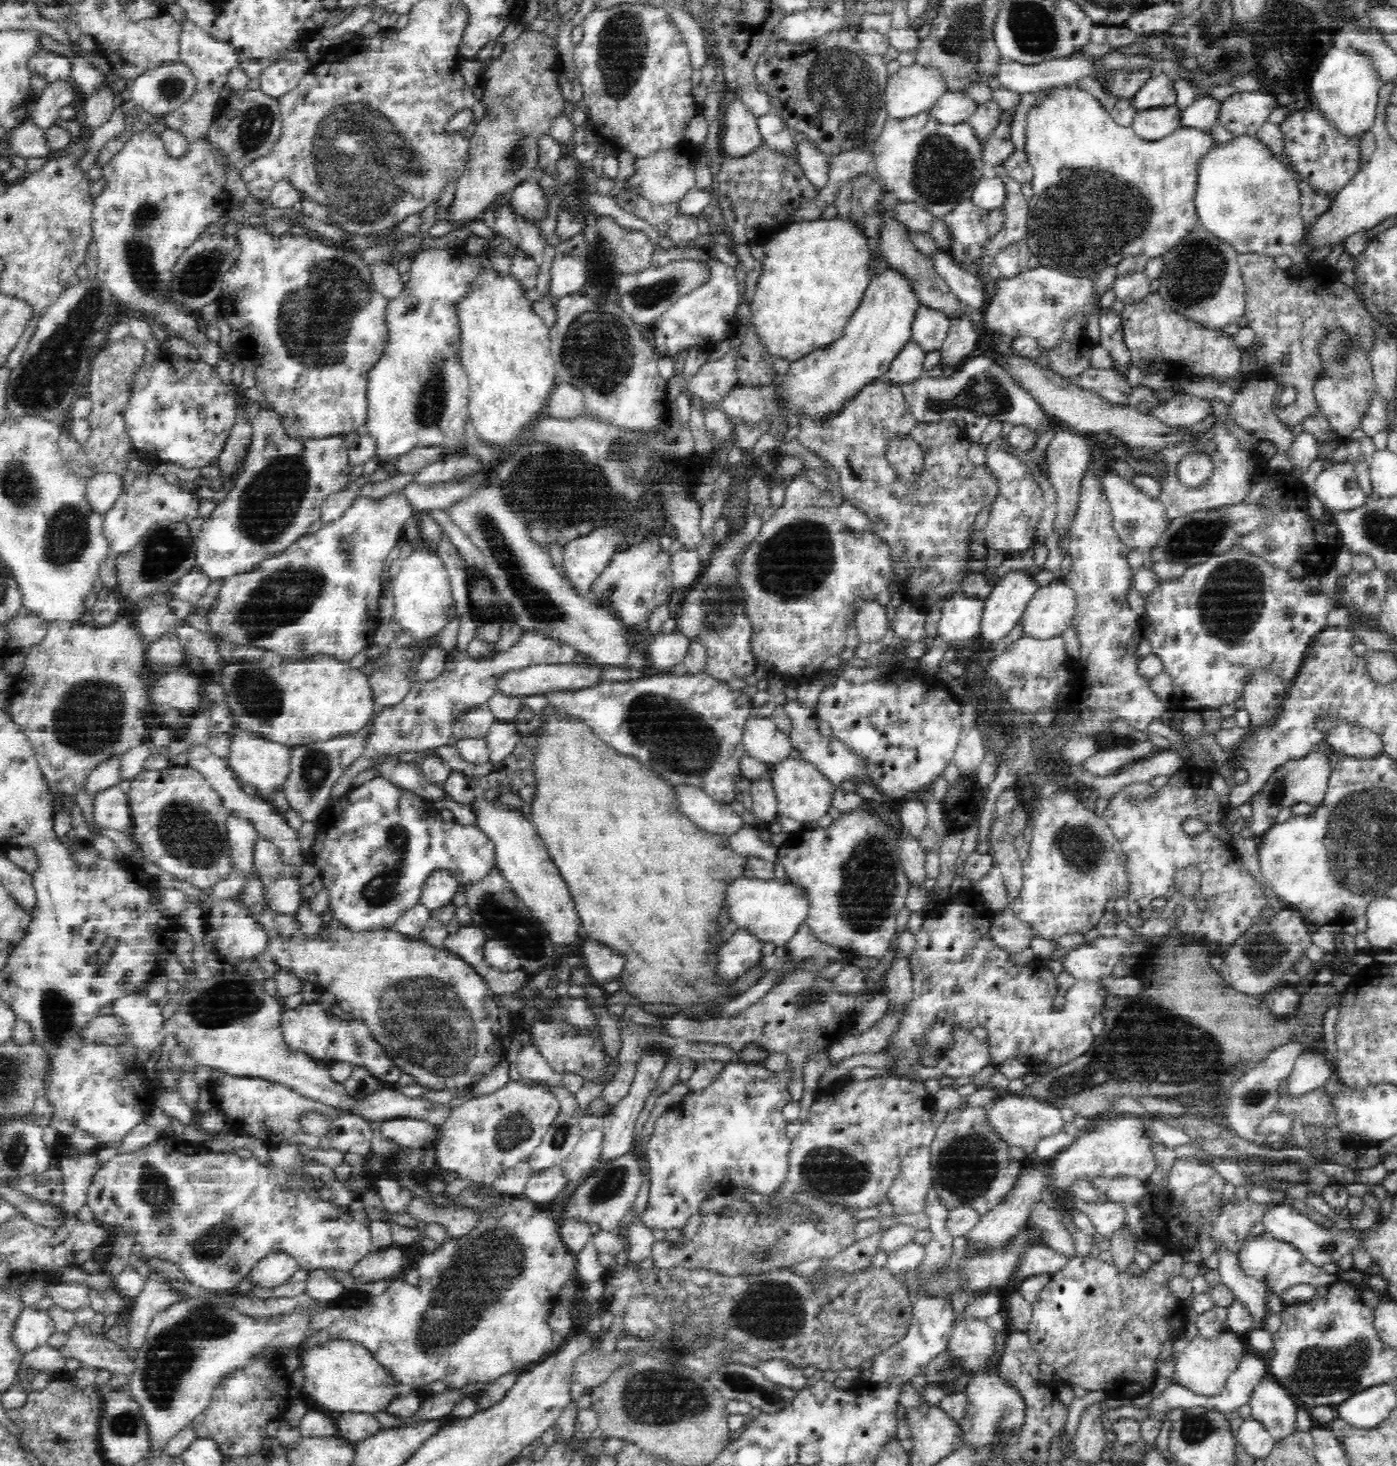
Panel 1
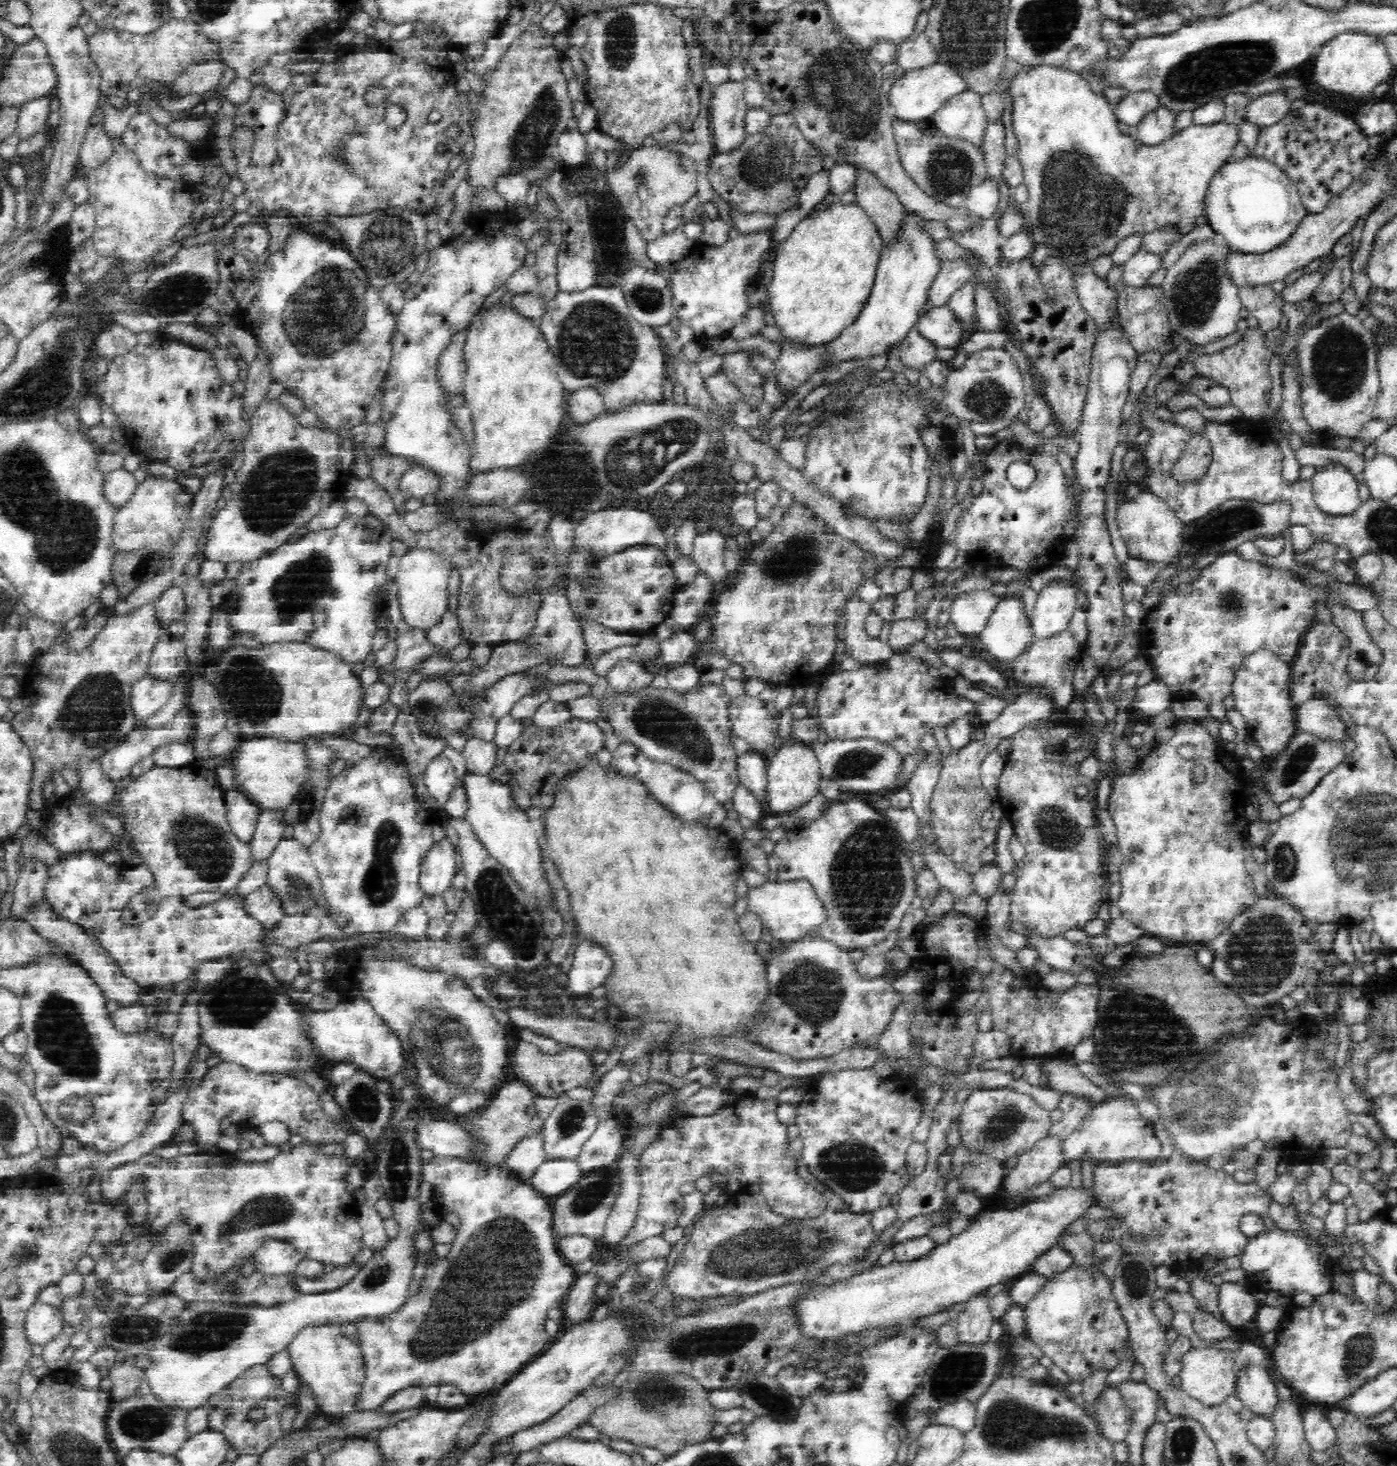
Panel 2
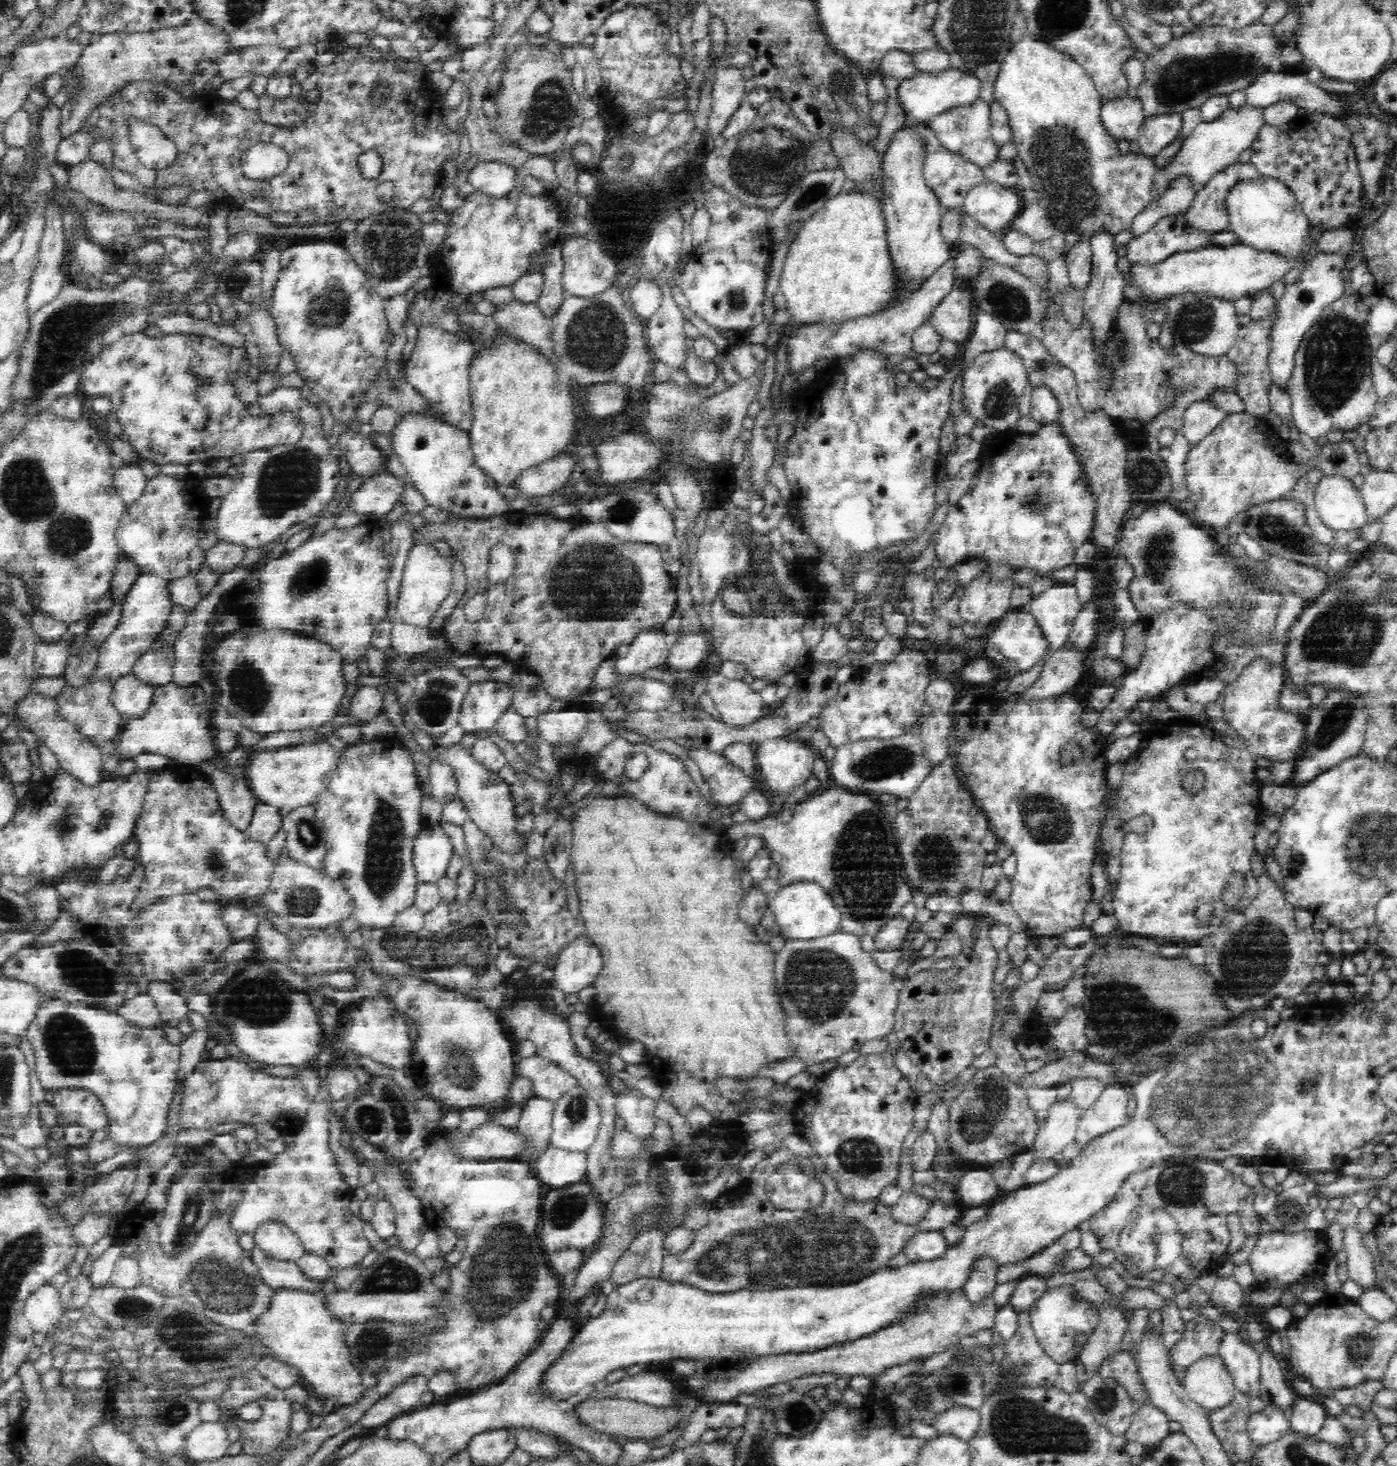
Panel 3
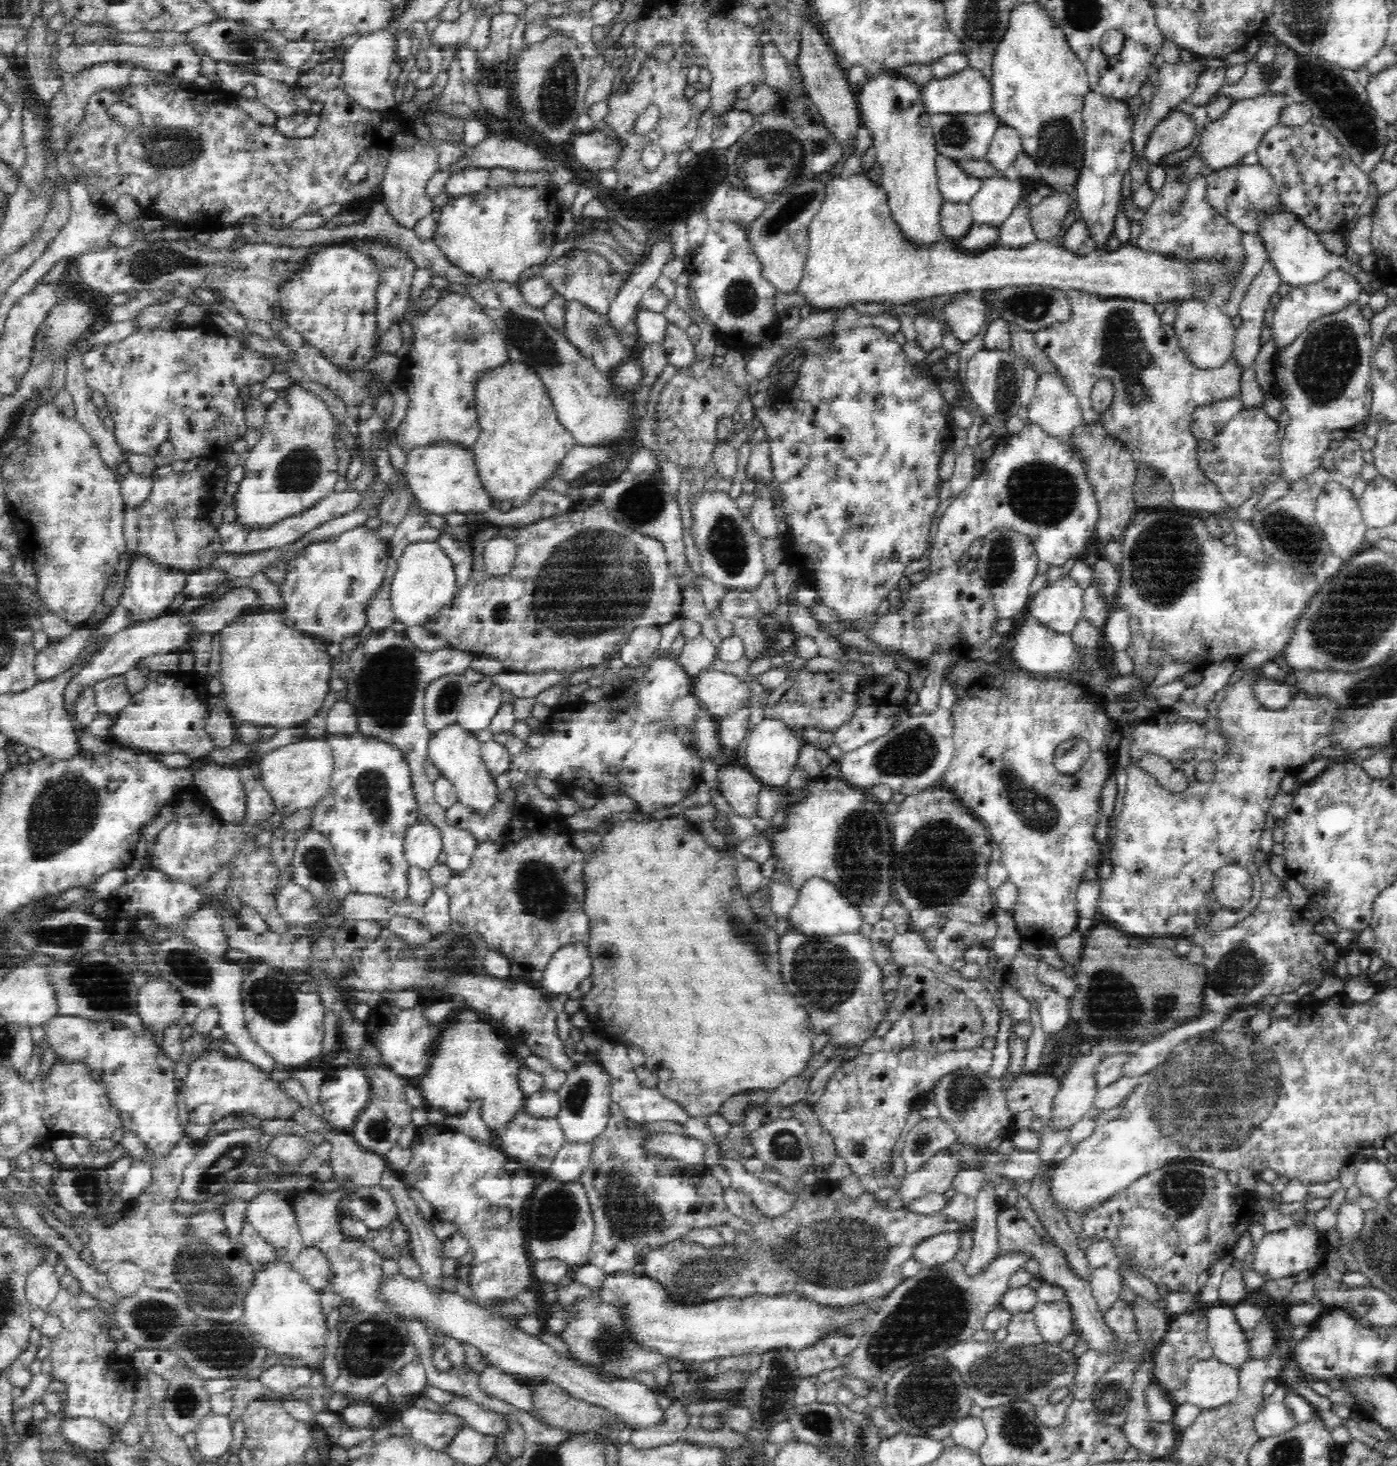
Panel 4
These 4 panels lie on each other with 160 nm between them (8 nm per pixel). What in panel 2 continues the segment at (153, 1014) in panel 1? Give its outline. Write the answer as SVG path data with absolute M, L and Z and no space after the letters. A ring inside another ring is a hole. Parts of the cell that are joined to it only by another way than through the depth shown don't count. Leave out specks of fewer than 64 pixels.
M44 905L37 911L34 911L30 920L31 926L33 926L40 936L53 941L56 946L59 945L62 950L70 953L71 958L81 960L81 966L89 970L90 976L95 980L101 990L103 990L102 993L108 999L115 999L120 1002L120 1005L137 1000L138 984L122 974L116 960L110 956L110 952L104 946L100 945L100 940L96 936L92 936L92 934L84 931L83 926L60 917L49 905Z

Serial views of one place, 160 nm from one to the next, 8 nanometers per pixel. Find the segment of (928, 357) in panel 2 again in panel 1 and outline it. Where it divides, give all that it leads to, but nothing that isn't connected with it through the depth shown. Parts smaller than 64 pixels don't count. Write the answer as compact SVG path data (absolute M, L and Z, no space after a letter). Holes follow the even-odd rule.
M910 338L900 352L891 360L886 378L888 381L910 382L925 373L924 361L928 350L917 340Z

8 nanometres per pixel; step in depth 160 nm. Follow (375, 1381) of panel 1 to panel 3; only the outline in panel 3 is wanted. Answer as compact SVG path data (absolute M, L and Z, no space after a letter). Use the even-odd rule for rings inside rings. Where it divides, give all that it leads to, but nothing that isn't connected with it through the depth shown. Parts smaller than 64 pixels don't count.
M278 1286L268 1290L264 1310L244 1327L258 1344L264 1346L264 1354L272 1354L280 1362L297 1366L321 1399L333 1397L341 1406L357 1405L365 1391L358 1371L346 1359L348 1347L344 1343L344 1323L329 1309L327 1299L320 1291L300 1287Z

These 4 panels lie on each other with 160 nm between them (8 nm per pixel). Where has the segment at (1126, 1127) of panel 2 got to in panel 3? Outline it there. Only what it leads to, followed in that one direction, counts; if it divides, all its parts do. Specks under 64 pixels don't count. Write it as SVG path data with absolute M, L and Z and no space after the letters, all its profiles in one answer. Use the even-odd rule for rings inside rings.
M1108 1083L1096 1102L1090 1104L1082 1115L1076 1139L1078 1147L1084 1146L1090 1138L1128 1120L1129 1114L1125 1109L1130 1097L1129 1083Z

